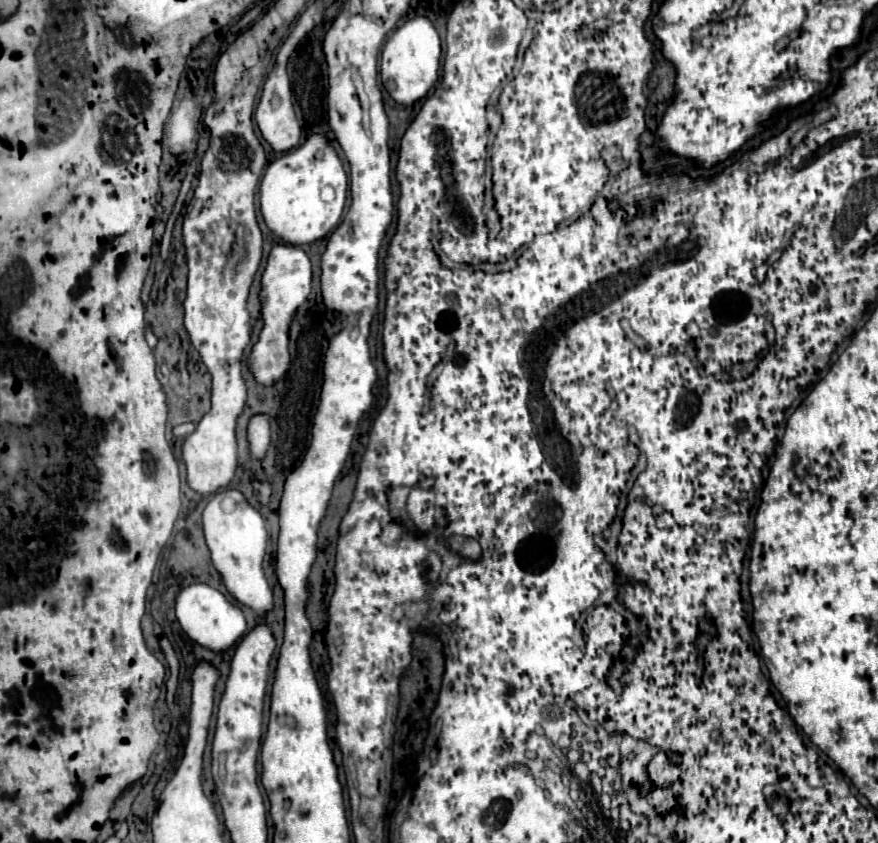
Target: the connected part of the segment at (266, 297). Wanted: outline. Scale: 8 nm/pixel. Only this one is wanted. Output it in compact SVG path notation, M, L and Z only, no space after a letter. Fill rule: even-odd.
M275 244L269 252L267 266L261 276L261 338L253 346L249 354L249 368L251 374L257 376L257 384L261 386L273 386L279 382L285 372L289 370L289 326L293 322L293 316L303 304L310 292L312 282L312 265L309 256L301 246L293 244Z

